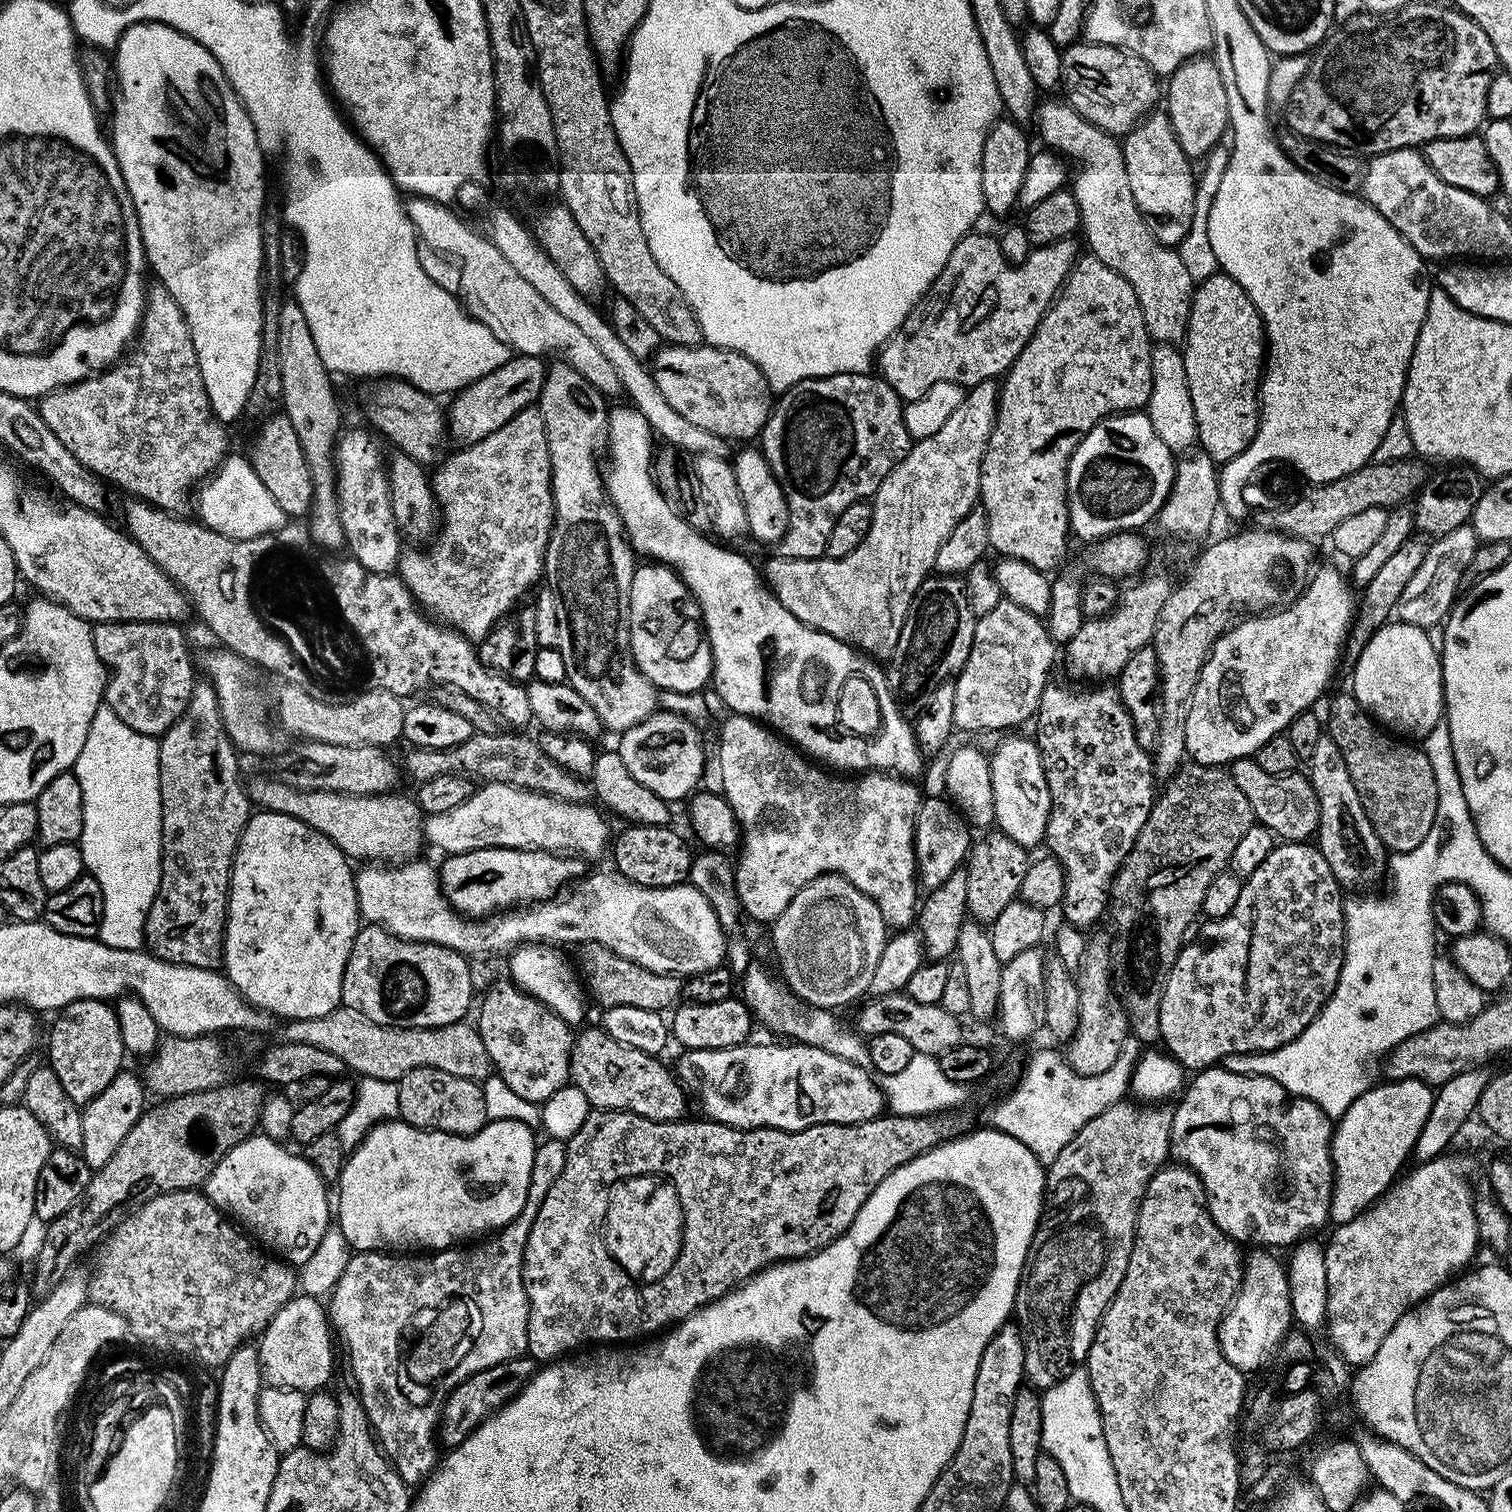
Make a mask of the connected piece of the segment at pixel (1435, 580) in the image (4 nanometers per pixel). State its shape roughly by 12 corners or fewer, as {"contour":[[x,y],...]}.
{"contour":[[1471,523],[1429,547],[1396,603],[1432,630],[1452,611],[1477,547]]}

